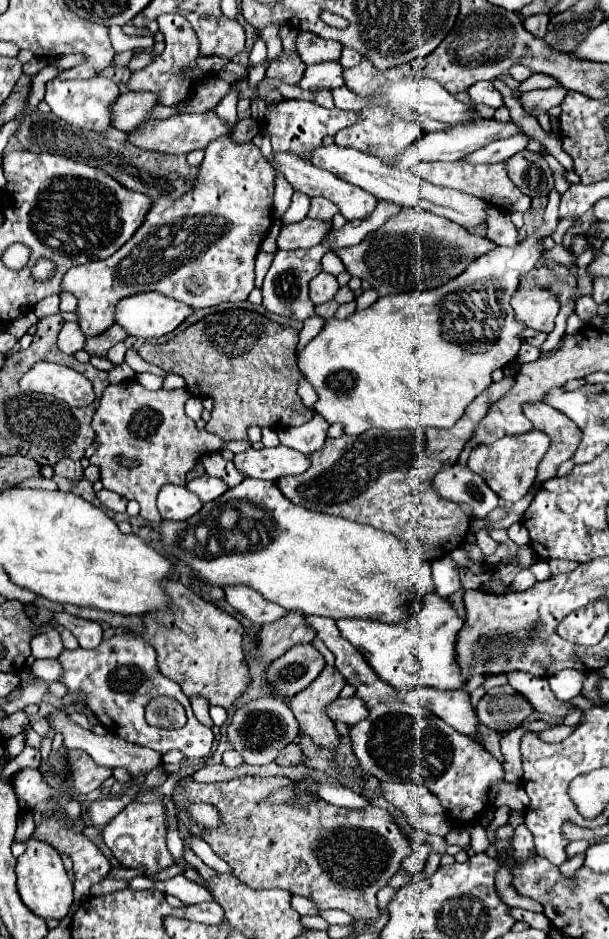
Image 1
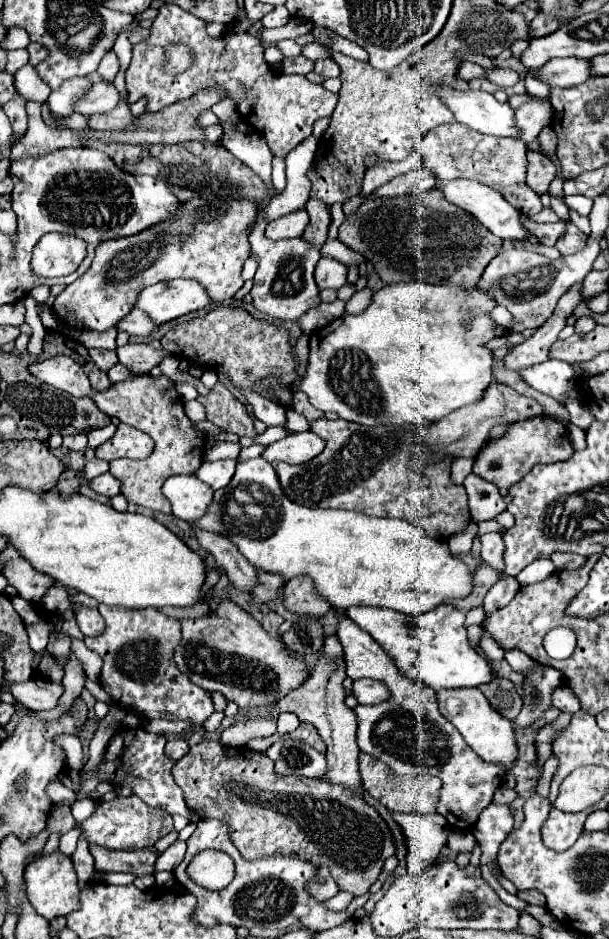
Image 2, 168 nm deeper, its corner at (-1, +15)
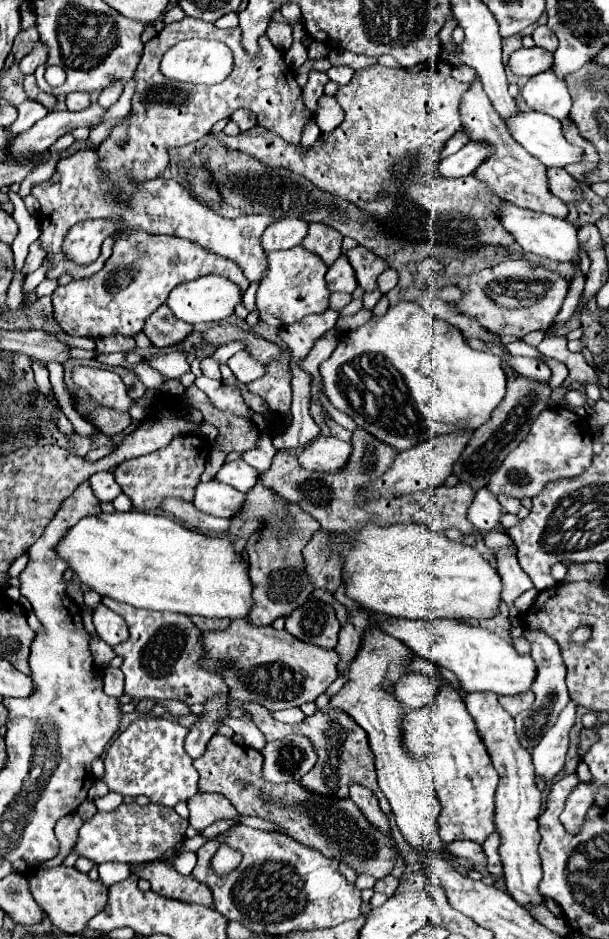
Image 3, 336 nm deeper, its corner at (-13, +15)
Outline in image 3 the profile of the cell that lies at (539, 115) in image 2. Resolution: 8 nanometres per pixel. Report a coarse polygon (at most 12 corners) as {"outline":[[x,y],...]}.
{"outline":[[550,70],[532,76],[522,98],[532,110],[568,118],[566,82]]}

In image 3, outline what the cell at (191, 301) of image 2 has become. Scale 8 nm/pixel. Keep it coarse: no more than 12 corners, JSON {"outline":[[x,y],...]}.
{"outline":[[212,274],[176,286],[166,304],[188,324],[228,318],[242,292]]}

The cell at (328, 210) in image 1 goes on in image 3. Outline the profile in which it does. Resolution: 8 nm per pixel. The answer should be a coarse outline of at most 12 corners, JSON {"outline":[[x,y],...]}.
{"outline":[[310,224],[302,246],[330,266],[342,254],[342,234]]}

